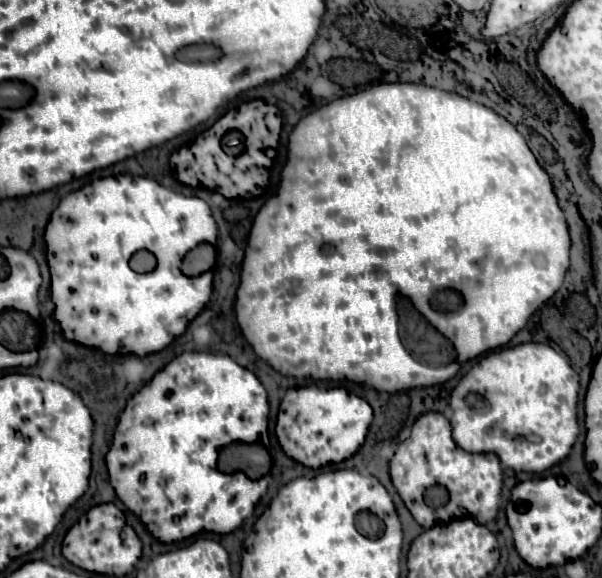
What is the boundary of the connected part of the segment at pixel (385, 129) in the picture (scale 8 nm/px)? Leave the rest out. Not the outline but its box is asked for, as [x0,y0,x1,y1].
[235,83,569,393]

